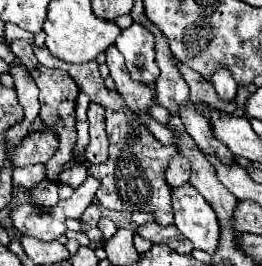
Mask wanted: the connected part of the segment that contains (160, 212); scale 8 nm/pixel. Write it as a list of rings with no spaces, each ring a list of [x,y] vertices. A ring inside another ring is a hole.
[[[35,47],[37,59],[45,67],[55,67],[55,69],[65,69],[73,81],[79,85],[79,89],[93,99],[95,103],[101,103],[107,109],[107,135],[109,135],[109,159],[103,165],[93,165],[91,173],[101,181],[101,187],[97,191],[97,199],[103,207],[115,209],[115,211],[145,211],[145,213],[155,213],[157,223],[171,225],[173,223],[173,207],[171,207],[171,191],[165,187],[165,179],[161,175],[165,173],[165,163],[169,163],[169,155],[175,155],[177,149],[173,147],[161,147],[149,131],[145,131],[145,125],[137,121],[137,117],[125,107],[125,101],[117,91],[109,91],[103,85],[99,63],[85,63],[85,65],[73,65],[59,61],[49,53],[47,47],[39,49]]]

